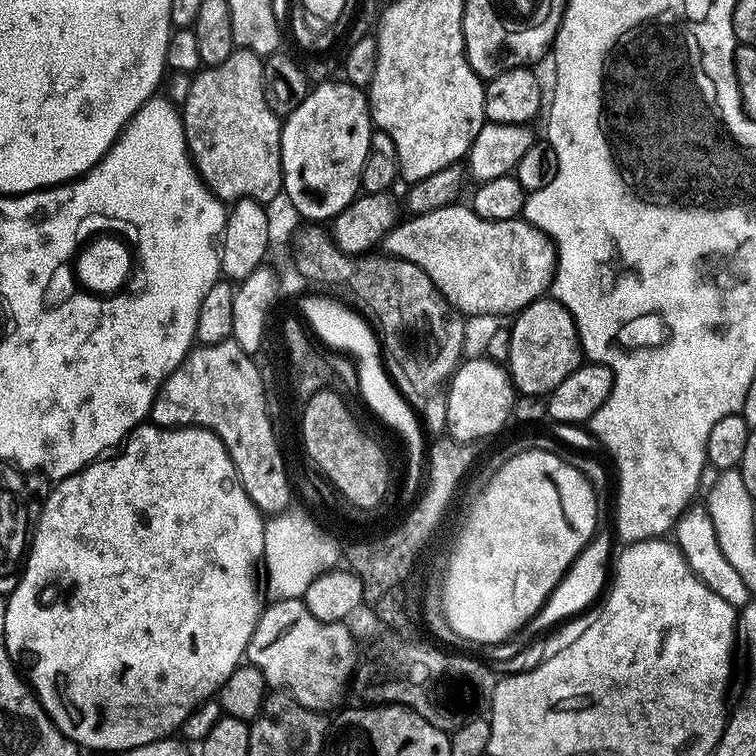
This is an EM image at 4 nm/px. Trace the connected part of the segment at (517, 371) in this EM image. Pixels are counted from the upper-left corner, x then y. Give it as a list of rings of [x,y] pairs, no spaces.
[[[541,298],[530,302],[521,312],[515,313],[513,324],[510,324],[510,358],[506,365],[506,371],[512,377],[513,389],[521,396],[547,397],[548,393],[554,391],[558,382],[566,378],[582,363],[580,350],[580,339],[574,318],[566,306],[562,306],[557,300]]]

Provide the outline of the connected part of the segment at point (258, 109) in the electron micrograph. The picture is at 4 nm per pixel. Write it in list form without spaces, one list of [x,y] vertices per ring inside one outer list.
[[[236,48],[222,62],[213,68],[205,67],[192,76],[190,94],[182,105],[184,133],[188,143],[188,155],[196,171],[204,179],[205,186],[225,202],[238,200],[259,200],[269,202],[281,195],[284,175],[280,169],[281,117],[274,115],[266,102],[264,93],[264,60],[245,48]]]

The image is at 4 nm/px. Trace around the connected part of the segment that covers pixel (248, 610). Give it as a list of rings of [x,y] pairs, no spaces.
[[[145,422],[128,435],[128,439],[124,441],[122,447],[115,454],[108,454],[101,459],[93,460],[81,472],[75,472],[72,476],[59,481],[53,488],[56,489],[53,492],[51,489],[45,495],[43,504],[40,505],[40,516],[36,519],[36,527],[32,534],[32,542],[28,549],[28,555],[22,565],[22,571],[15,581],[15,583],[17,582],[16,589],[9,594],[8,605],[3,609],[6,614],[6,630],[2,634],[6,638],[6,650],[17,669],[23,670],[26,673],[27,683],[32,691],[35,692],[37,700],[40,701],[40,705],[46,710],[48,717],[55,722],[57,731],[63,736],[68,736],[81,749],[87,750],[87,748],[93,748],[96,752],[120,752],[120,754],[127,754],[132,748],[146,746],[150,742],[167,740],[175,733],[172,732],[175,728],[176,731],[183,729],[186,718],[199,704],[213,699],[219,693],[220,688],[226,682],[226,678],[230,678],[230,674],[234,674],[234,670],[239,668],[245,659],[248,643],[254,634],[254,626],[258,626],[258,618],[262,611],[262,603],[260,604],[262,588],[261,585],[260,588],[256,585],[256,572],[258,576],[258,569],[261,567],[264,558],[265,517],[254,506],[254,502],[250,502],[250,498],[234,470],[234,462],[226,450],[226,446],[209,428],[159,428],[154,423]]]

